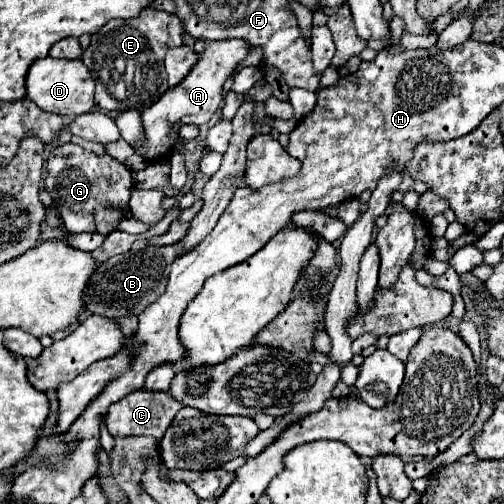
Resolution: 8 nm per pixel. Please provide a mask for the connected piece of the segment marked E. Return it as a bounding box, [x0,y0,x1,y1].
[81,8,185,112]

